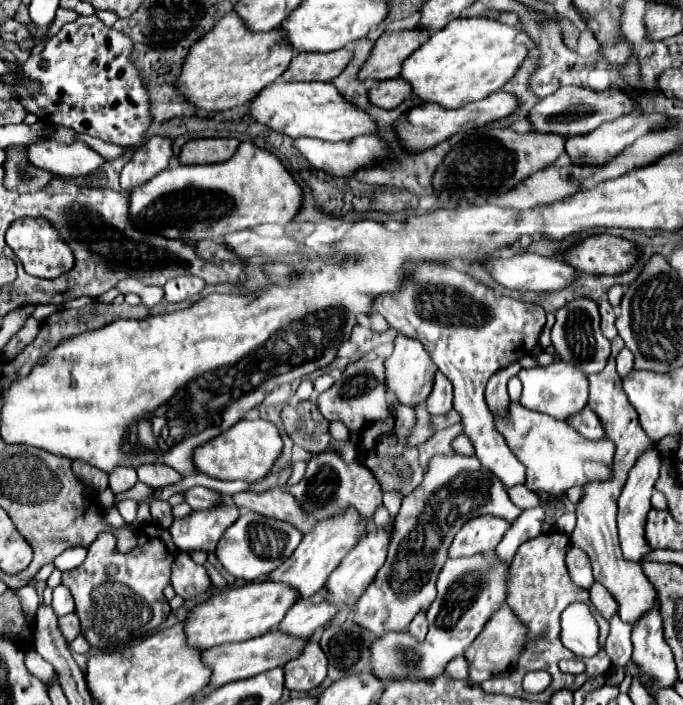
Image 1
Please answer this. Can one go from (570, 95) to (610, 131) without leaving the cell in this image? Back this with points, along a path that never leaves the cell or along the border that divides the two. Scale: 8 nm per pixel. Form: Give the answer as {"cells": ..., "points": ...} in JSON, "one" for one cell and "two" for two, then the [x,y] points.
{"cells":"two","points":[[567,137],[589,134],[592,130],[599,128],[604,122],[617,120],[620,116],[625,116],[633,111]]}

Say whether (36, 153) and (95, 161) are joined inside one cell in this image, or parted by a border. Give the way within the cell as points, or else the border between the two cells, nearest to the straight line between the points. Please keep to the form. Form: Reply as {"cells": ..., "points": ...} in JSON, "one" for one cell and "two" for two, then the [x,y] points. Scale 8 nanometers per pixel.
{"cells":"one","points":[[40,154]]}

